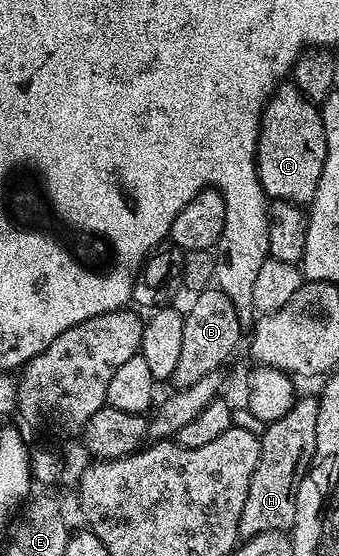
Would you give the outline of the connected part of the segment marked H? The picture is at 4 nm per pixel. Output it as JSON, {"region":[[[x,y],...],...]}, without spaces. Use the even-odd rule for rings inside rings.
{"region":[[[314,395],[296,399],[295,404],[281,418],[270,421],[259,441],[259,461],[253,470],[253,482],[249,482],[249,494],[241,510],[239,523],[240,537],[250,538],[262,532],[287,532],[294,528],[297,518],[297,490],[308,479],[309,469],[315,458],[315,439],[317,438],[318,399]]]}

